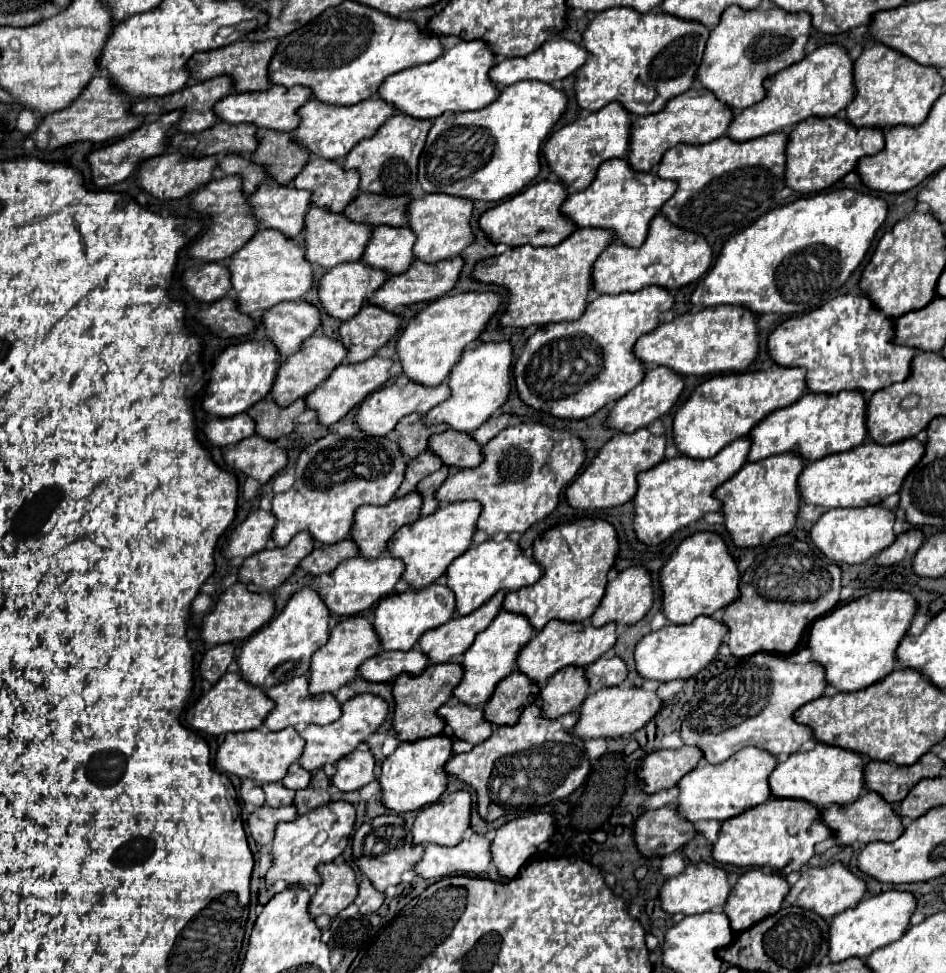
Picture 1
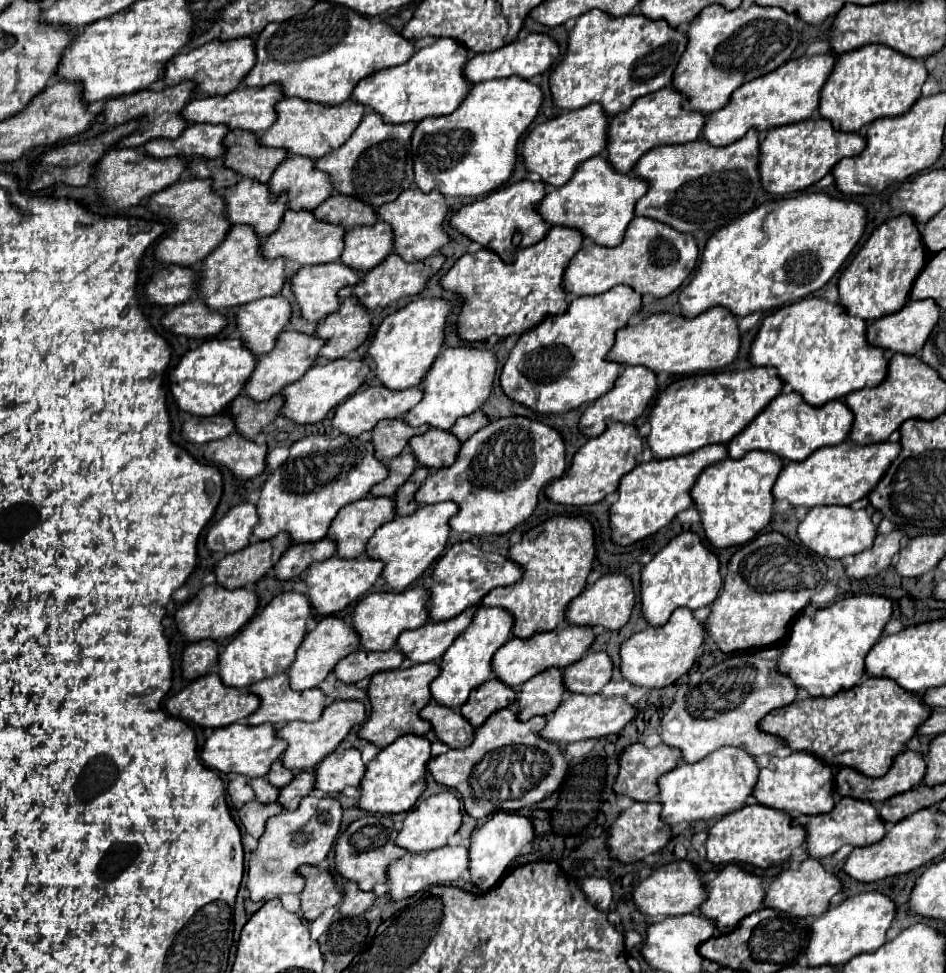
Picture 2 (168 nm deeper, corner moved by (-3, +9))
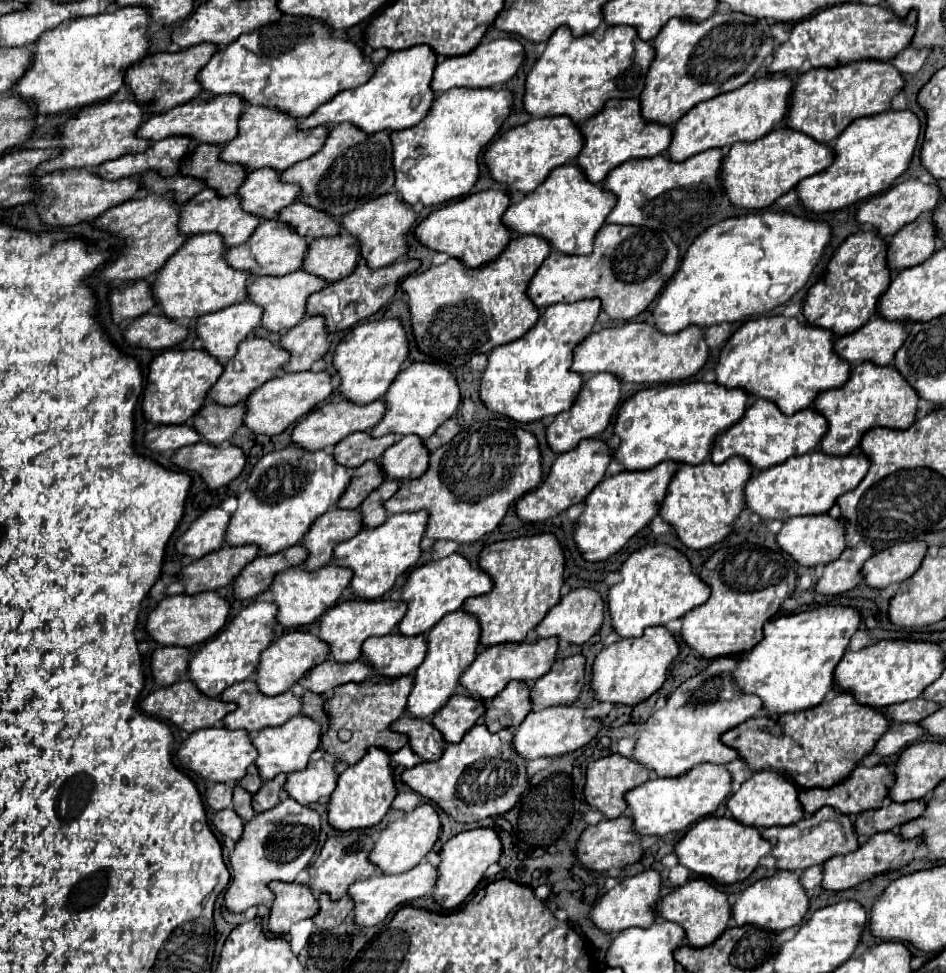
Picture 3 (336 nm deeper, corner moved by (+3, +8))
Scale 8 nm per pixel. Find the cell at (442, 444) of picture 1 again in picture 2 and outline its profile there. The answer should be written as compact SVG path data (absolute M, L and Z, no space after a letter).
M428 429L424 435L416 435L408 447L418 465L424 465L428 469L442 469L454 463L460 441L448 431Z

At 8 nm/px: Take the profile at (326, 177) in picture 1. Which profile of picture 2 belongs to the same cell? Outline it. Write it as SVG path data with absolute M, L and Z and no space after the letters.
M288 157L268 181L270 195L286 195L288 209L292 211L310 211L332 195L330 177L326 173L314 171L314 161L306 157Z

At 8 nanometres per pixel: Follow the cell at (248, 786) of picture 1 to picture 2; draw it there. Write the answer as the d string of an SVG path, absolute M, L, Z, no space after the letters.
M244 775L232 777L230 783L228 783L228 787L226 787L226 793L228 793L230 801L232 801L236 807L240 807L240 805L244 805L246 801L254 799L254 791L252 791L252 787L248 785L248 779L246 779Z

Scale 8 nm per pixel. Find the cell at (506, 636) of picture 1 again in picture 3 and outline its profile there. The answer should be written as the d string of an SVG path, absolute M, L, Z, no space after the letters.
M466 610L452 612L444 616L430 632L428 632L428 654L426 660L418 666L414 676L414 688L408 696L408 712L412 716L432 718L442 704L450 700L450 696L458 690L460 678L464 670L476 660L478 656L478 644L480 644L480 622L474 618L474 614L468 614Z

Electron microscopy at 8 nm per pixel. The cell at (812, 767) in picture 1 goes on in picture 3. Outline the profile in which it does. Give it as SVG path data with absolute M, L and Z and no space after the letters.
M758 770L752 774L752 778L742 782L742 786L736 794L730 796L728 808L730 808L732 816L736 820L740 820L742 824L786 826L786 824L794 824L806 816L806 812L798 800L798 792L800 792L800 786L794 784L792 780L788 780L786 774L782 774L778 770Z

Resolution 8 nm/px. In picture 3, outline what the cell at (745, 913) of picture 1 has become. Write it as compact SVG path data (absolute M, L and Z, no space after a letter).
M694 878L688 884L680 886L678 890L664 896L664 900L658 904L660 918L678 922L686 930L686 942L690 946L706 946L714 942L730 924L732 920L732 906L728 902L728 894L718 890L710 880L706 878Z

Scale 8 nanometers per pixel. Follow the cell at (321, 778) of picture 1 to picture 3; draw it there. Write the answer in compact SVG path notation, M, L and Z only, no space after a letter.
M286 774L276 776L274 780L266 782L266 784L262 786L262 790L258 790L258 792L254 794L254 810L256 810L256 814L274 808L274 804L280 804L280 794L284 792L286 778L288 778Z

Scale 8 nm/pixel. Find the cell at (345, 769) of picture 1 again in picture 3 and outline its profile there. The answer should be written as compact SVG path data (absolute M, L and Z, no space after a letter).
M324 758L312 760L304 770L288 774L286 792L300 804L308 806L318 802L322 796L330 796L338 786L338 772L332 762Z

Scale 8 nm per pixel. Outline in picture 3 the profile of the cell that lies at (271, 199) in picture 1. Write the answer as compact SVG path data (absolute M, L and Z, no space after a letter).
M204 188L188 204L182 206L180 230L186 234L218 232L224 236L226 246L238 246L238 244L244 244L254 234L258 224L260 224L260 216L244 212L240 196L236 196L236 194L234 196L218 196L218 192L214 192L214 188Z

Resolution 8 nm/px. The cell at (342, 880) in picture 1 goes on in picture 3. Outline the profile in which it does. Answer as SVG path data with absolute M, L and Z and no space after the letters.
M276 880L274 884L270 884L270 890L276 894L268 924L268 930L272 930L274 934L286 934L292 924L318 914L320 904L310 886Z

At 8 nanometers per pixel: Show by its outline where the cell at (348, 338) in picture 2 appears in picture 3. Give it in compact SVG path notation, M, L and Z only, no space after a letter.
M306 316L306 320L288 330L280 342L292 354L292 360L284 366L284 372L310 370L312 364L324 358L330 350L330 332L326 318Z

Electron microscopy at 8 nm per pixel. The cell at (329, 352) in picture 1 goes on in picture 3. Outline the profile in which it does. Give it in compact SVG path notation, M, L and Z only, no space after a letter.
M248 338L240 344L234 360L226 362L222 372L224 376L218 378L218 382L214 384L212 392L208 392L208 396L224 406L234 406L238 402L244 402L256 388L282 374L282 366L286 362L290 362L290 352L286 348L280 348L280 344L272 344L266 338Z

